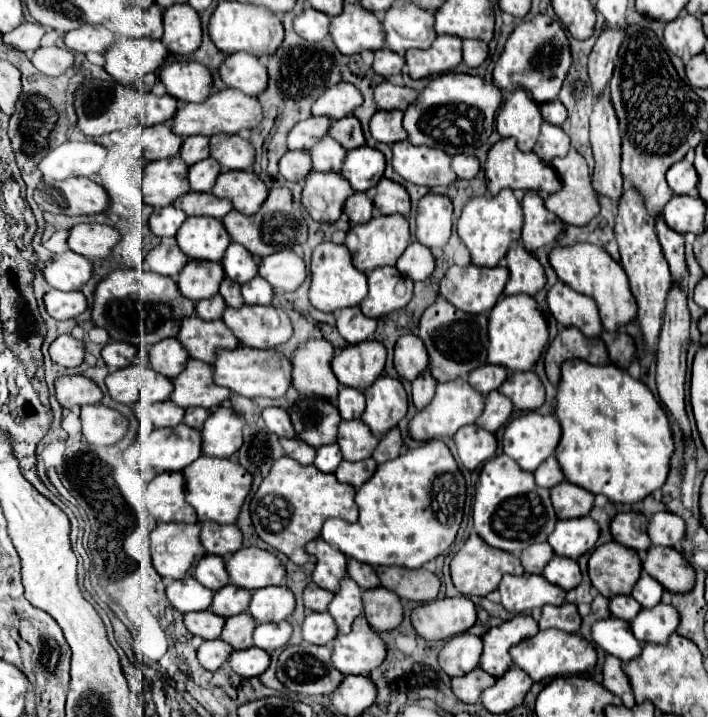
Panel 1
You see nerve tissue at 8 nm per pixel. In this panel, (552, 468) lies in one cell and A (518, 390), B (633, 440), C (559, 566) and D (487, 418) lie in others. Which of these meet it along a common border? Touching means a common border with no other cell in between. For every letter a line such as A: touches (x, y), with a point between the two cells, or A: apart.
A: apart
B: touches (560, 466)
C: apart
D: apart

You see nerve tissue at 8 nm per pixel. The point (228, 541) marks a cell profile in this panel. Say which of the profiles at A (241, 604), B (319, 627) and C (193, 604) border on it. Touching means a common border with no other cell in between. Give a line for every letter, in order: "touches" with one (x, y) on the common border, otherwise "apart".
A: apart
B: apart
C: apart

